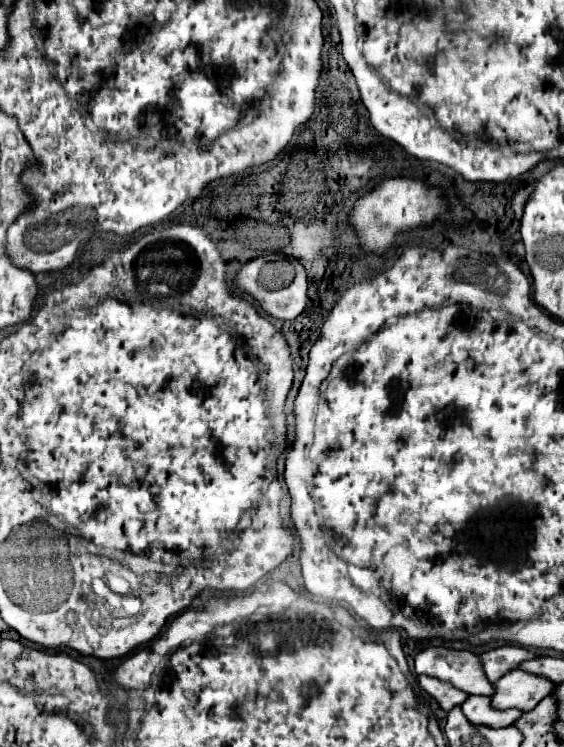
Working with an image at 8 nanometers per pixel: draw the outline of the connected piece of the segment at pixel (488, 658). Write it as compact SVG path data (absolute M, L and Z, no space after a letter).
M500 646L494 650L488 650L482 654L482 666L490 682L500 680L506 672L514 670L524 660L536 658L534 652L522 648L522 646Z

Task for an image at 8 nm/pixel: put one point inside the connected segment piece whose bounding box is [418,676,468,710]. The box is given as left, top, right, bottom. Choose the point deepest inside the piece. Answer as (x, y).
(448, 696)

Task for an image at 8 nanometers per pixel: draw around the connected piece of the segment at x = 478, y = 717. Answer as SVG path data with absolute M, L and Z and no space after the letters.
M470 696L462 704L464 714L472 724L488 724L492 728L502 728L514 724L524 712L518 708L508 708L508 710L498 710L492 706L492 696Z

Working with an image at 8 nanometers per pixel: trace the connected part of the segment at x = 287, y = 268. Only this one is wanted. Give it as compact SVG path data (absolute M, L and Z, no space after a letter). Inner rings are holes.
M276 252L264 254L242 264L242 268L236 272L236 286L244 294L252 296L266 314L278 320L294 320L306 308L306 288L308 288L306 272L298 260L294 258L288 260L284 254L276 254Z

